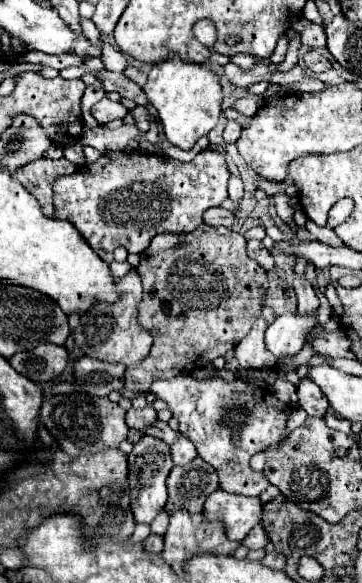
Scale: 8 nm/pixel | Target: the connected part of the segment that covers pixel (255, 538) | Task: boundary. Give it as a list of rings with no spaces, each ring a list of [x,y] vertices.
[[[258,524],[256,528],[252,528],[252,532],[248,532],[248,536],[242,540],[242,544],[250,550],[258,550],[258,548],[264,548],[268,544],[268,538],[264,536],[264,528],[262,524]]]

